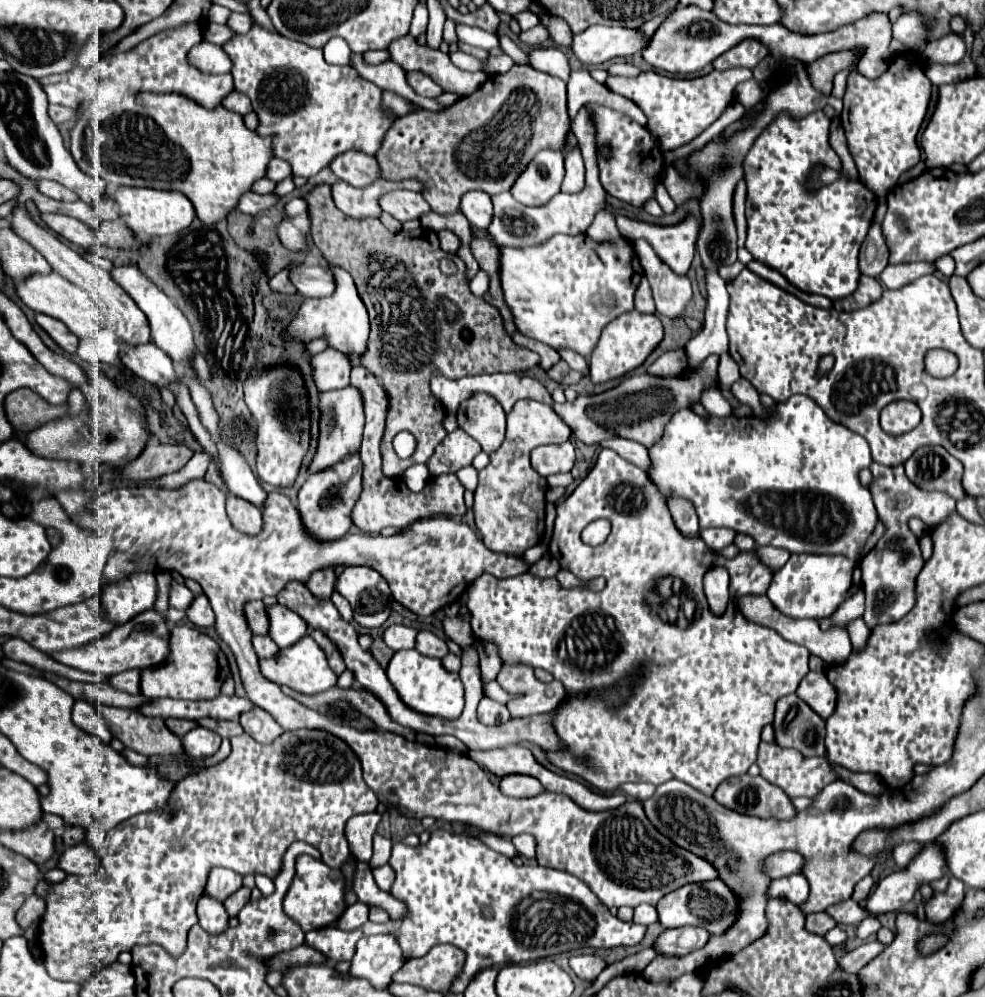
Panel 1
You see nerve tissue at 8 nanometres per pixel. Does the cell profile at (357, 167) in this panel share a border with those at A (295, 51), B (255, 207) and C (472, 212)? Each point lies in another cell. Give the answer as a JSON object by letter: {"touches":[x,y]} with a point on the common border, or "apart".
{"A":{"touches":[350,150]},"B":"apart","C":"apart"}

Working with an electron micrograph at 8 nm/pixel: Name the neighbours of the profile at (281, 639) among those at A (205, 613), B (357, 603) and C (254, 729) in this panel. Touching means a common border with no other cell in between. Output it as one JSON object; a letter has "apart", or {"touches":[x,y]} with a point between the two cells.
{"A":"apart","B":"apart","C":"apart"}

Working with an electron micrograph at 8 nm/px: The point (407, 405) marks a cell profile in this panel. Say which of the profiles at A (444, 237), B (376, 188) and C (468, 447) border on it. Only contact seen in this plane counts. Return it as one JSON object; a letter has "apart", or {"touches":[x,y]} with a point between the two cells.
{"A":{"touches":[441,248]},"B":{"touches":[341,210]},"C":{"touches":[435,448]}}

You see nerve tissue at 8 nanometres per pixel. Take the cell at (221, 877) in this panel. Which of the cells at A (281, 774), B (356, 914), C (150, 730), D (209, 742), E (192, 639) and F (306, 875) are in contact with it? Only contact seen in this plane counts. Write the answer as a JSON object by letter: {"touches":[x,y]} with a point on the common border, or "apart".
{"A":{"touches":[222,867]},"B":"apart","C":"apart","D":"apart","E":"apart","F":"apart"}

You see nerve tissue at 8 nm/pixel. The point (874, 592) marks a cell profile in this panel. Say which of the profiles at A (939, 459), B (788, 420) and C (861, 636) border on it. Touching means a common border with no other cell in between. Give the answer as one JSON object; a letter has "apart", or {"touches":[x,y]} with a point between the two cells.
{"A":{"touches":[907,476]},"B":{"touches":[874,504]},"C":{"touches":[865,623]}}

